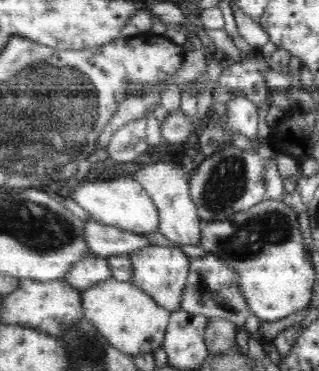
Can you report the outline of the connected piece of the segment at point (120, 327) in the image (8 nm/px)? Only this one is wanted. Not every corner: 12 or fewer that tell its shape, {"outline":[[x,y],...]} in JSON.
{"outline":[[130,281],[82,292],[84,317],[127,355],[163,347],[170,311]]}

